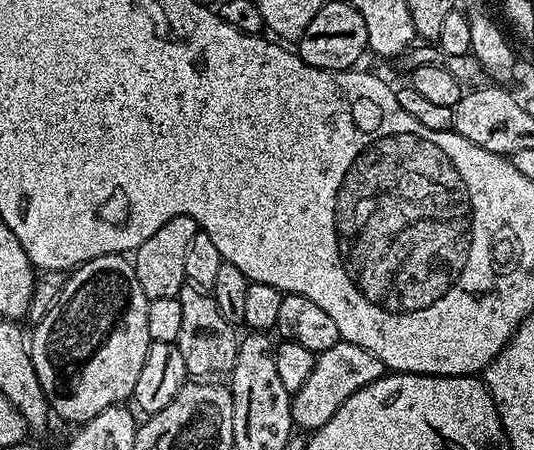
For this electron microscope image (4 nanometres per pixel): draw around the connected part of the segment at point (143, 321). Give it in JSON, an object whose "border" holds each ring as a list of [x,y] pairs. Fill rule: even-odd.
{"border":[[[125,255],[92,258],[67,275],[58,300],[43,320],[33,325],[34,336],[32,332],[28,340],[36,378],[40,378],[51,413],[57,419],[59,416],[62,420],[71,420],[74,426],[81,426],[96,418],[96,414],[125,405],[133,397],[136,378],[140,378],[140,370],[144,370],[144,358],[148,358],[152,343],[148,334],[149,305],[144,290],[140,290],[134,265]]]}

